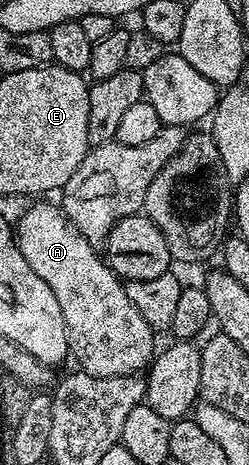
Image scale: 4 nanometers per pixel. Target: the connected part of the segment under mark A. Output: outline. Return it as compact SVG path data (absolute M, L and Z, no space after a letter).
M39 201L36 205L28 206L27 211L18 219L17 238L19 248L33 265L37 277L53 289L57 297L57 305L61 305L61 317L65 317L65 329L67 330L67 345L70 358L79 362L78 370L84 375L93 377L113 377L119 371L119 363L123 363L123 351L127 351L127 315L135 315L137 309L133 301L129 301L124 280L116 275L106 258L102 254L95 252L96 244L92 240L80 235L75 224L71 222L63 213L62 206L55 207L51 201Z

